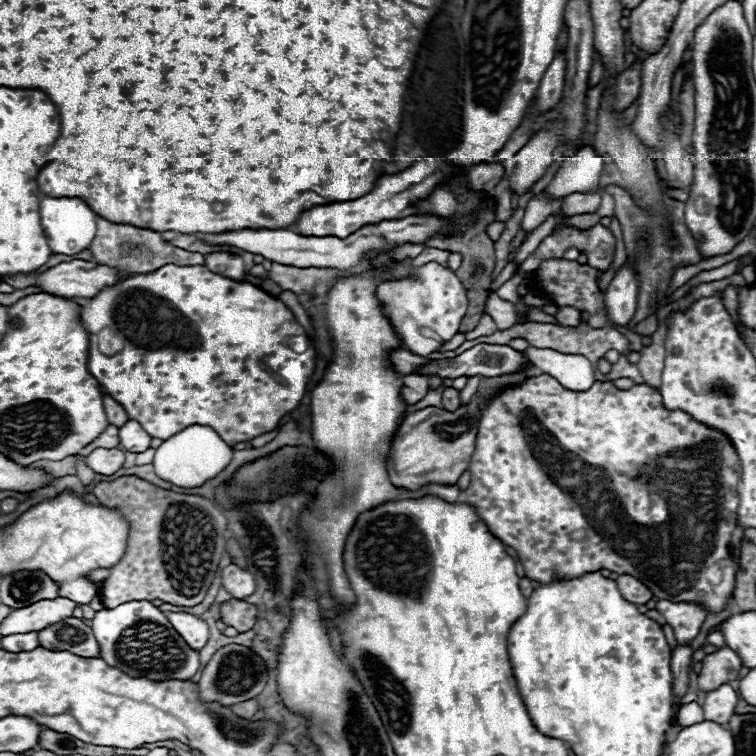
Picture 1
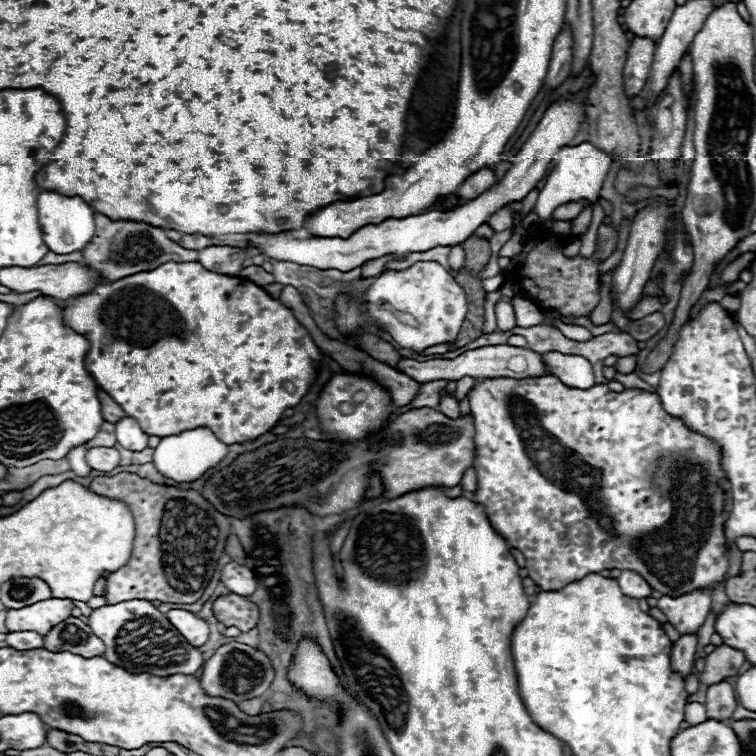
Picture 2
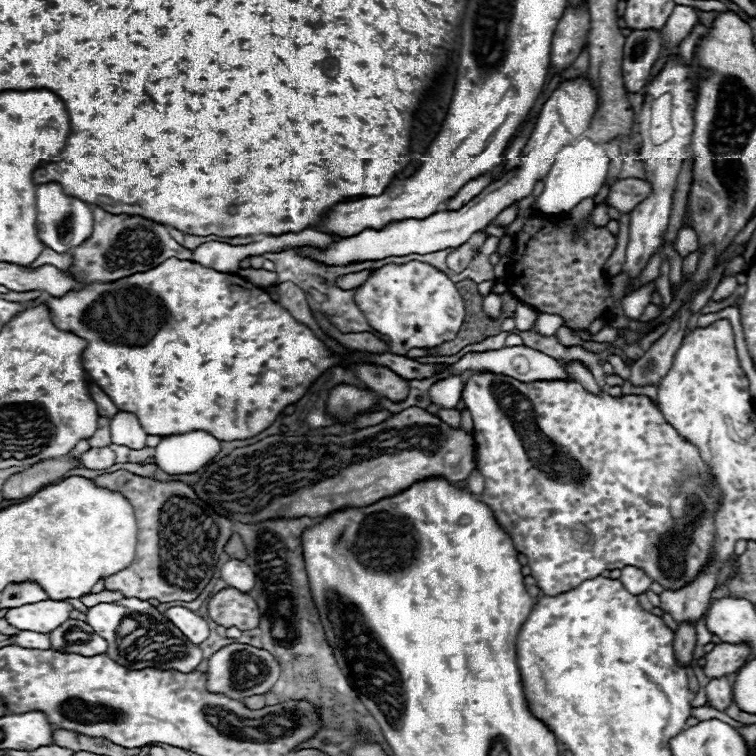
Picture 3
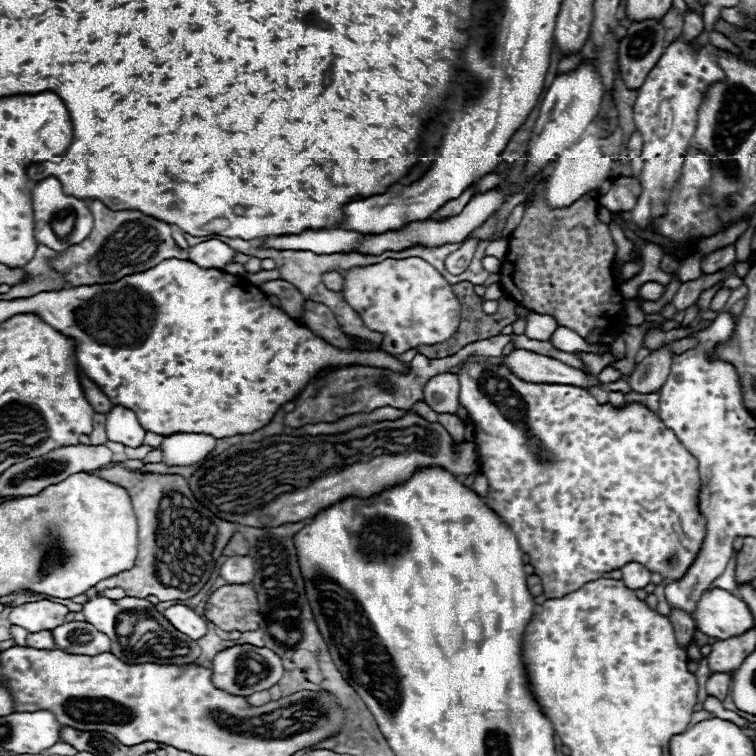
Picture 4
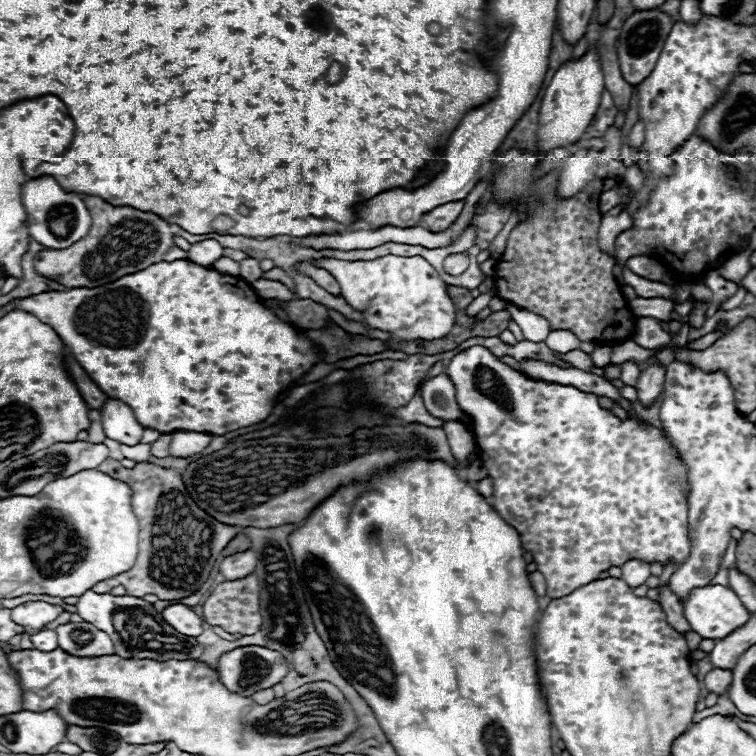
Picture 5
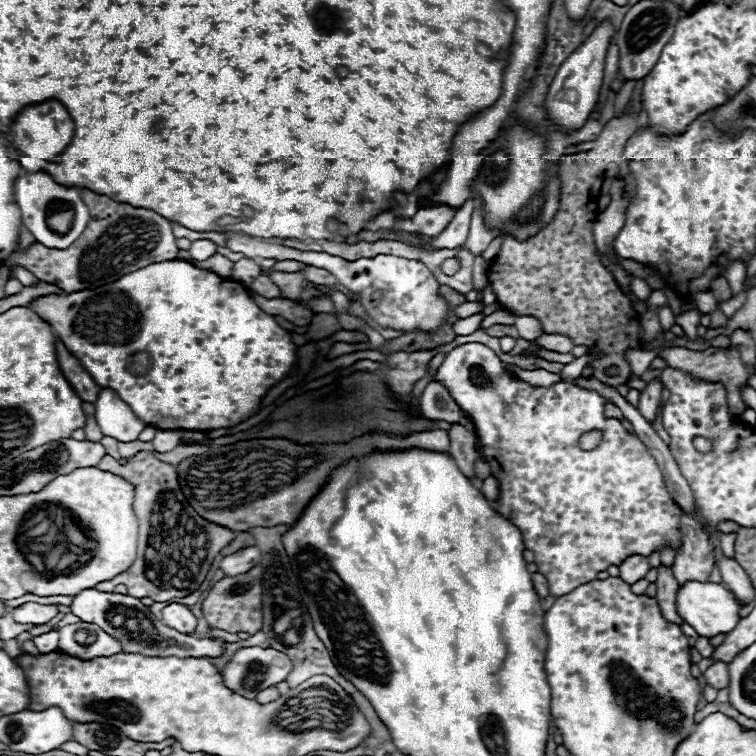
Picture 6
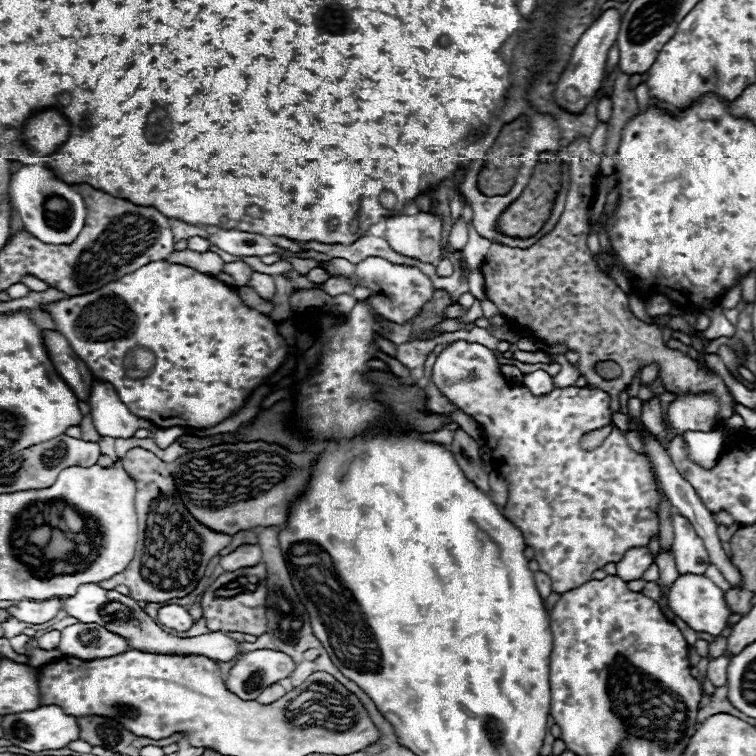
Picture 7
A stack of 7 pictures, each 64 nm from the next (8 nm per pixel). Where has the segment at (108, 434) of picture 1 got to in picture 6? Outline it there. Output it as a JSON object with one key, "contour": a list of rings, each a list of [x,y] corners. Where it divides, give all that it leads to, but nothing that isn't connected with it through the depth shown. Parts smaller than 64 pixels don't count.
{"contour":[[[88,416],[88,418],[86,418],[86,426],[84,426],[84,432],[86,432],[86,438],[88,438],[90,442],[100,442],[100,440],[104,438],[104,434],[102,434],[100,426],[96,424],[96,420],[94,420],[92,416]]]}

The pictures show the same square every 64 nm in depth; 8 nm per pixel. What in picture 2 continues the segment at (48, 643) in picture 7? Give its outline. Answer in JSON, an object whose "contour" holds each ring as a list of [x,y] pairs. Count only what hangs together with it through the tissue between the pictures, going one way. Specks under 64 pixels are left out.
{"contour":[[[10,632],[6,634],[6,646],[14,650],[34,650],[34,648],[42,648],[44,640],[36,632]]]}

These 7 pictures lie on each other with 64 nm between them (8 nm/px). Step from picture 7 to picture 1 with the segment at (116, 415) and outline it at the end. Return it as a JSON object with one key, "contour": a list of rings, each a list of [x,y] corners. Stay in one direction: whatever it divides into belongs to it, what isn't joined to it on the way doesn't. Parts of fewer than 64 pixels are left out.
{"contour":[[[128,420],[128,426],[120,430],[120,444],[128,452],[146,452],[150,448],[150,440],[152,436],[136,420]]]}

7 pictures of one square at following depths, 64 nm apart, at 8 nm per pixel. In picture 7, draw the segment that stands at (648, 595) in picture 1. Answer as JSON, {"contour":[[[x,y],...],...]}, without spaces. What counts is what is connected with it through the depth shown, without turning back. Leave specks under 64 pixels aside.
{"contour":[[[632,548],[624,558],[616,564],[616,576],[620,576],[624,582],[638,580],[652,564],[652,554],[648,548]]]}

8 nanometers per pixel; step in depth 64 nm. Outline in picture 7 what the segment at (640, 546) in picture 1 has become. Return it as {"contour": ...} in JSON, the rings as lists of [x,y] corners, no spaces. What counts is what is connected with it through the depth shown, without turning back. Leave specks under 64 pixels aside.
{"contour":[[[458,340],[442,350],[436,358],[432,380],[440,392],[454,402],[462,412],[472,416],[486,436],[486,446],[492,448],[494,470],[508,482],[508,502],[502,514],[522,530],[526,546],[534,550],[540,570],[550,576],[552,592],[564,594],[592,580],[592,572],[608,562],[620,562],[630,548],[648,546],[652,536],[660,532],[660,492],[654,480],[654,464],[644,452],[634,452],[624,432],[618,426],[602,446],[594,450],[580,448],[580,438],[586,432],[612,424],[610,398],[600,388],[554,388],[550,394],[534,396],[526,386],[512,386],[504,380],[496,354],[482,346]]]}

